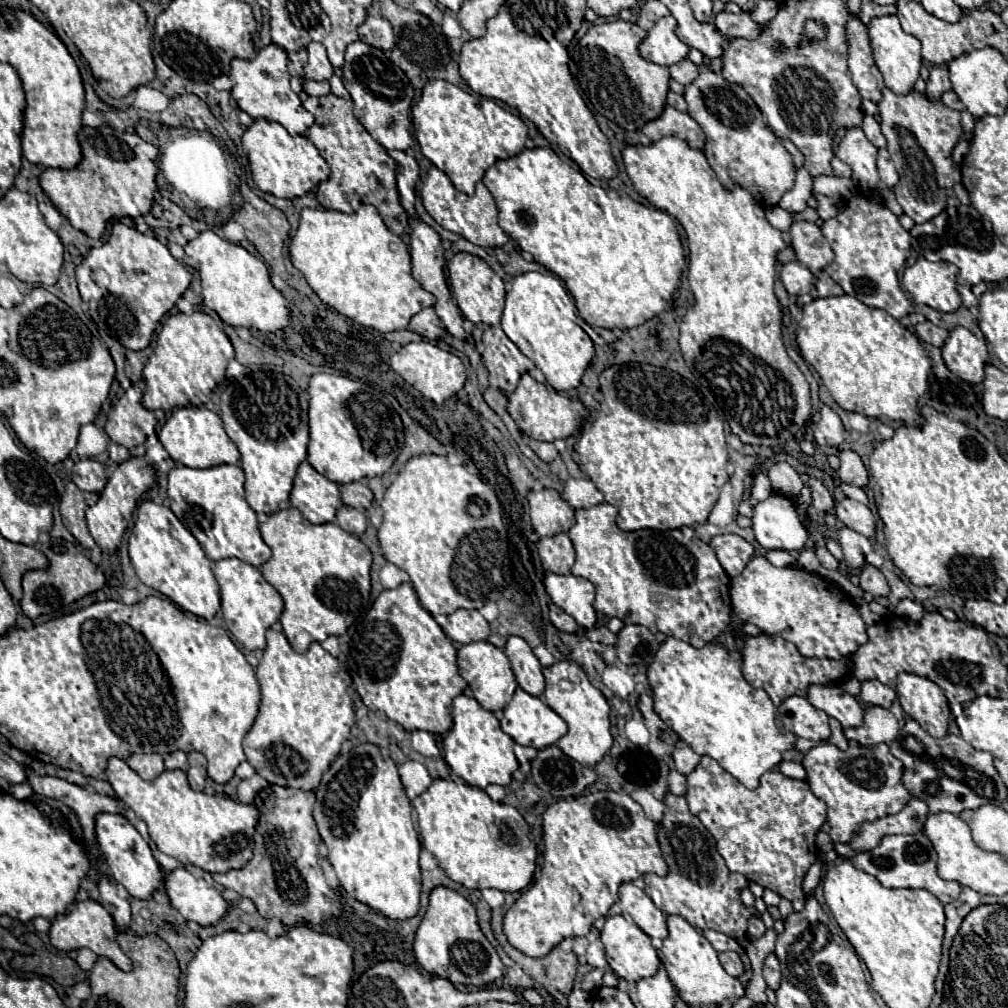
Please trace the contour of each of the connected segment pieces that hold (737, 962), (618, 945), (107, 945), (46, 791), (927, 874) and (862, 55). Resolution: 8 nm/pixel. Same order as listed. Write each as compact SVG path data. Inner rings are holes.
M725 951L725 953L719 953L719 961L723 965L723 969L733 975L733 977L741 977L743 975L743 961L737 953L733 951Z
M615 915L615 917L607 917L605 927L601 929L601 941L605 945L605 955L607 955L607 963L609 967L625 981L629 983L637 983L643 977L651 977L657 973L659 969L659 955L655 951L655 947L651 945L649 935L645 935L629 917L625 915Z
M87 899L87 901L81 901L81 903L75 903L75 907L65 913L65 915L59 915L53 919L51 923L51 929L49 929L49 941L55 949L61 949L61 951L73 951L73 949L83 949L83 947L89 947L95 955L101 955L101 957L107 957L115 967L119 967L121 971L129 971L131 969L131 961L129 957L119 949L117 941L115 941L115 925L113 925L113 919L111 919L111 913L97 901L93 899Z
M29 773L27 781L37 795L57 799L77 813L77 817L83 825L85 841L93 851L97 851L95 831L93 831L95 829L95 815L97 813L123 813L123 809L117 805L115 799L111 799L107 795L99 795L93 789L69 783L65 779L49 777L49 775L39 777L35 773Z
M923 833L887 835L887 837L883 837L883 841L875 849L857 853L851 861L853 861L853 865L857 865L857 869L877 877L883 887L891 887L891 889L903 889L903 887L927 889L929 893L933 893L945 905L955 901L961 893L961 885L957 881L943 881L937 875L937 853L935 853L931 841Z
M851 17L847 23L847 41L849 41L849 69L855 87L859 89L863 99L879 103L883 97L881 95L883 75L873 61L867 27L855 17Z

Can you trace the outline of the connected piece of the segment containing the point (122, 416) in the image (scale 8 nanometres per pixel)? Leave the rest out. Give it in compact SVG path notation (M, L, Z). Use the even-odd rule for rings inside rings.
M132 385L109 413L105 431L111 441L131 449L143 445L150 433L155 433L157 419L153 411L142 405L143 390Z

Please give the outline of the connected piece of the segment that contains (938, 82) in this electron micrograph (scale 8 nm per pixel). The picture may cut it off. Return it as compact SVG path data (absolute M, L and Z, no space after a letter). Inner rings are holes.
M945 65L933 67L931 69L931 77L927 83L927 95L929 99L939 99L943 95L943 91L951 89L951 81L949 81L949 71Z

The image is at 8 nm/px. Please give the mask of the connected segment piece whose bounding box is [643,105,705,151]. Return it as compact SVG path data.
M665 107L663 115L655 121L649 121L645 127L643 127L643 133L651 139L651 141L657 141L665 135L675 135L683 141L689 143L689 147L693 149L703 149L705 145L705 135L701 131L701 127L687 115L687 113L681 113L681 111L675 111L673 107Z

